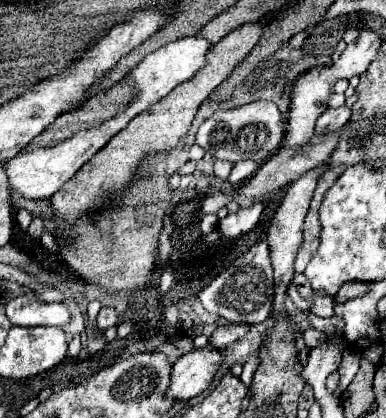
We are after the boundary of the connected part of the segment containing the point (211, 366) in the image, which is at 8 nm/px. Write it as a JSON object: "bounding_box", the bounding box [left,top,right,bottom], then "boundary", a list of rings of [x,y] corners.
{"bounding_box":[168,346,224,400],"boundary":[[[204,346],[194,348],[188,354],[180,356],[172,370],[172,384],[168,388],[168,398],[190,400],[202,394],[214,380],[224,354],[218,348]]]}

